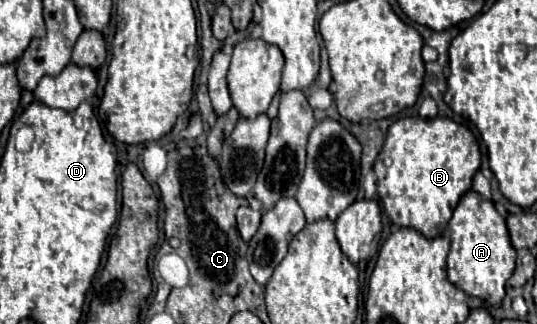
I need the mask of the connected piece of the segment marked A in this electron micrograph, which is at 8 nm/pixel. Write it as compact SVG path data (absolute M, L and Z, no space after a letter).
M469 190L453 210L447 228L451 238L451 250L447 256L449 280L465 294L487 300L491 306L499 306L505 298L505 284L515 270L517 258L517 250L511 246L505 218L495 210L491 200Z

